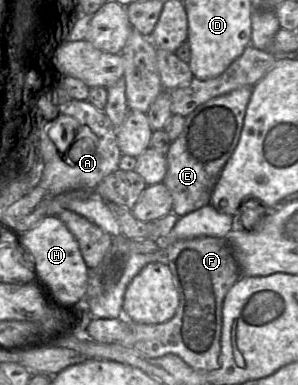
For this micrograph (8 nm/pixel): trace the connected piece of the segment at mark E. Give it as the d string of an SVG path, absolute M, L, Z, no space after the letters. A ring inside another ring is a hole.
M251 86L236 89L207 101L186 116L182 133L166 155L167 173L163 181L173 199L172 212L178 217L210 204L220 173L240 140L252 91Z

